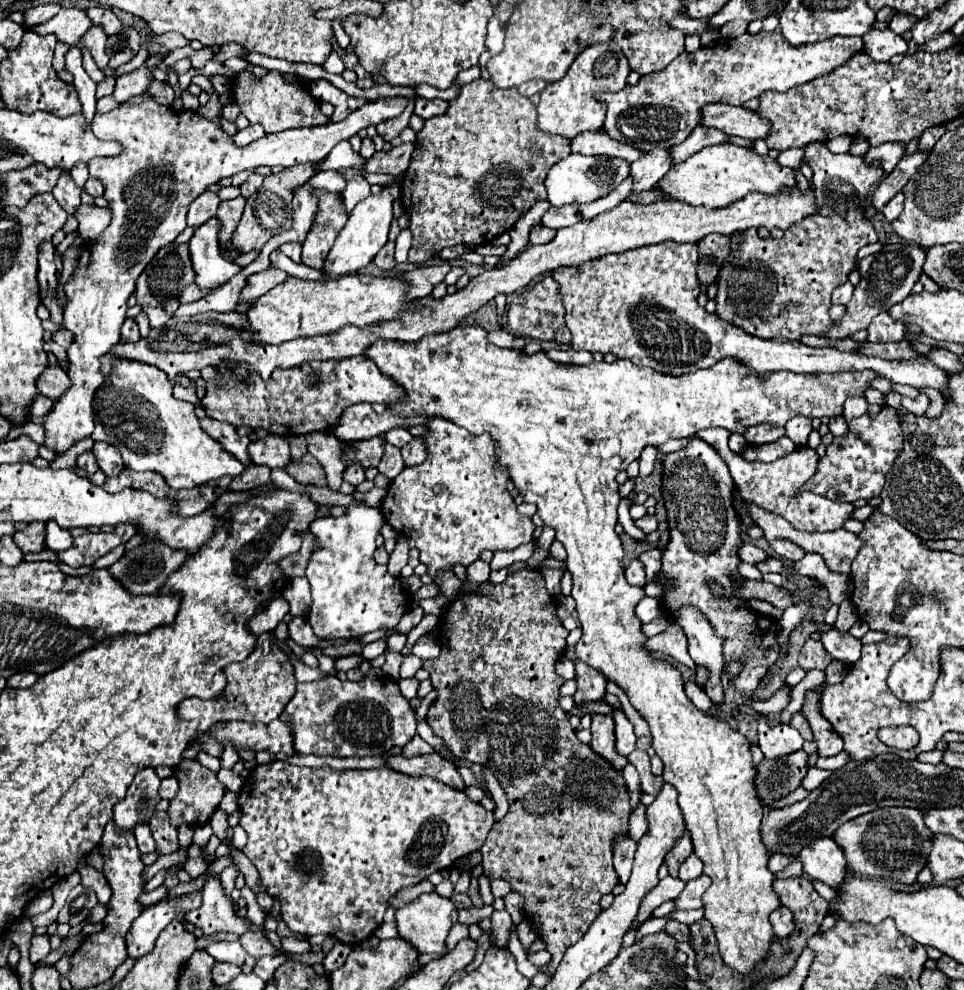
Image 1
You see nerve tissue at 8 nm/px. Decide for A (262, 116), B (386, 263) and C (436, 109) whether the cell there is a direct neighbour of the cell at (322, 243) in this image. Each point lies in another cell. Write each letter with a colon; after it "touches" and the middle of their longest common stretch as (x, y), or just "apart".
A: apart
B: apart
C: apart

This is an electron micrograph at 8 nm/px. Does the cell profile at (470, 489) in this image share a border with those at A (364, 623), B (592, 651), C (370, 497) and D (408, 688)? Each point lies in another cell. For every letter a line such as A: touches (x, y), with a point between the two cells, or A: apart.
A: touches (382, 514)
B: touches (478, 434)
C: touches (383, 498)
D: apart

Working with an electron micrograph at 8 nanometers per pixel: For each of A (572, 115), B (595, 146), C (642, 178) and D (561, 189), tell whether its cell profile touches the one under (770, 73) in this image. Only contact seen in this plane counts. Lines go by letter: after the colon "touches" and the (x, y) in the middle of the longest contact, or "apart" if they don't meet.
A: touches (604, 103)
B: touches (622, 141)
C: touches (657, 148)
D: apart

